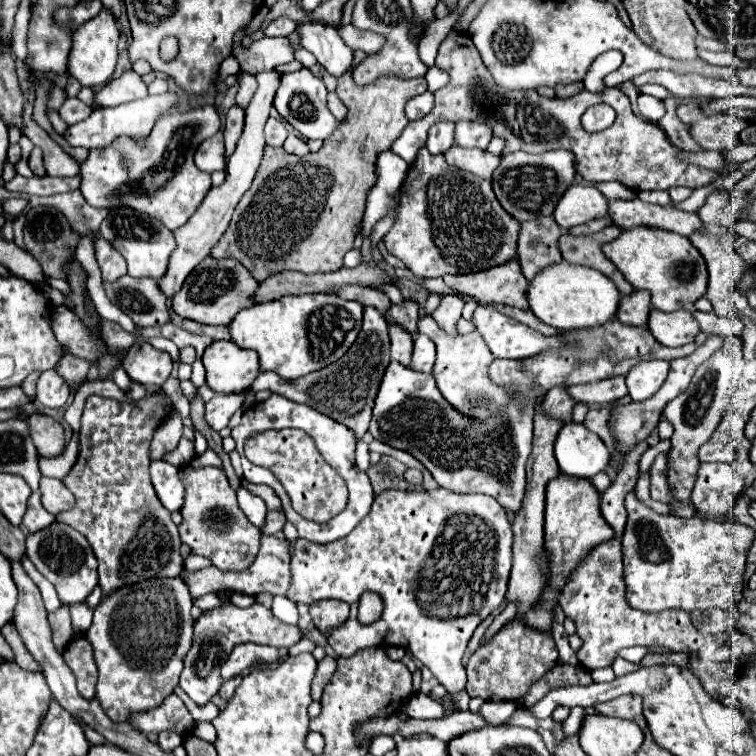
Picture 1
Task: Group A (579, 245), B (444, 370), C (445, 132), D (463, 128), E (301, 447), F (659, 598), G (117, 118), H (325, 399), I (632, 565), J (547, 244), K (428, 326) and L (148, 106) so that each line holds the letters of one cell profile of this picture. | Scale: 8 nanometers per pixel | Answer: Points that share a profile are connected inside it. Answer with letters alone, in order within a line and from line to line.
A
B K
C
D
E
F I
G L
H
J

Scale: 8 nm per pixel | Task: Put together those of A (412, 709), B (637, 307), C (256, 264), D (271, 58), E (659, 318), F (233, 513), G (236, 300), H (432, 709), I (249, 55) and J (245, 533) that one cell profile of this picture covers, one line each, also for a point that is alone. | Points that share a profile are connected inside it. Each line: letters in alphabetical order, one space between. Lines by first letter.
A H
B
C
D I
E
F J
G

